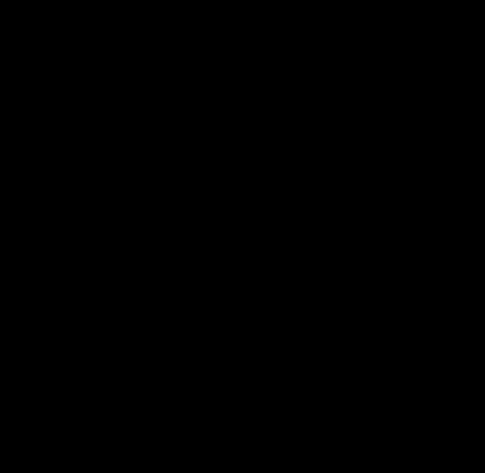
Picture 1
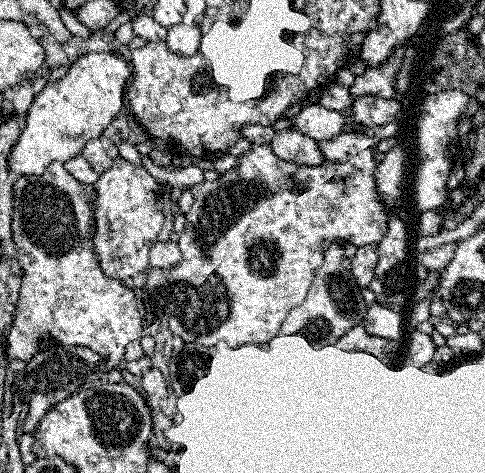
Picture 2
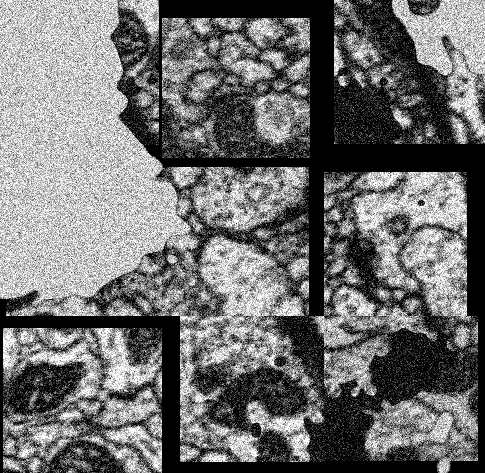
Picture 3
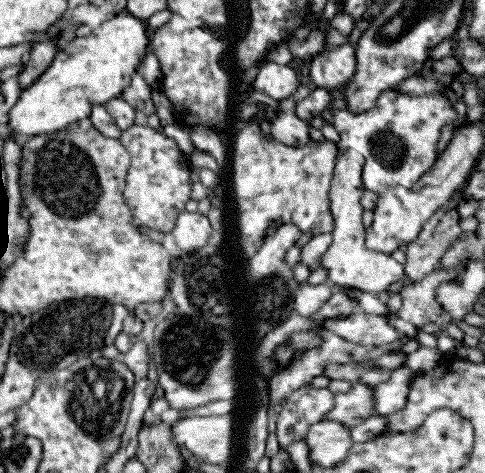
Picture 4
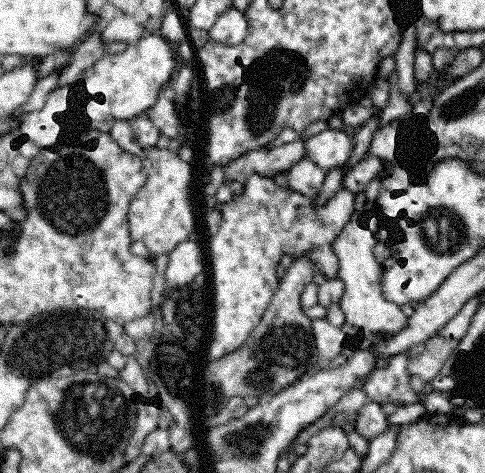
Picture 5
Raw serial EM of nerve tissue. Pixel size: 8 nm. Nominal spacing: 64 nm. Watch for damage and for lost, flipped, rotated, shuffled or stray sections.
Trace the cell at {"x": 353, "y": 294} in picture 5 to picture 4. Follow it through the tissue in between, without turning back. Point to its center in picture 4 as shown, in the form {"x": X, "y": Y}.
{"x": 353, "y": 265}

